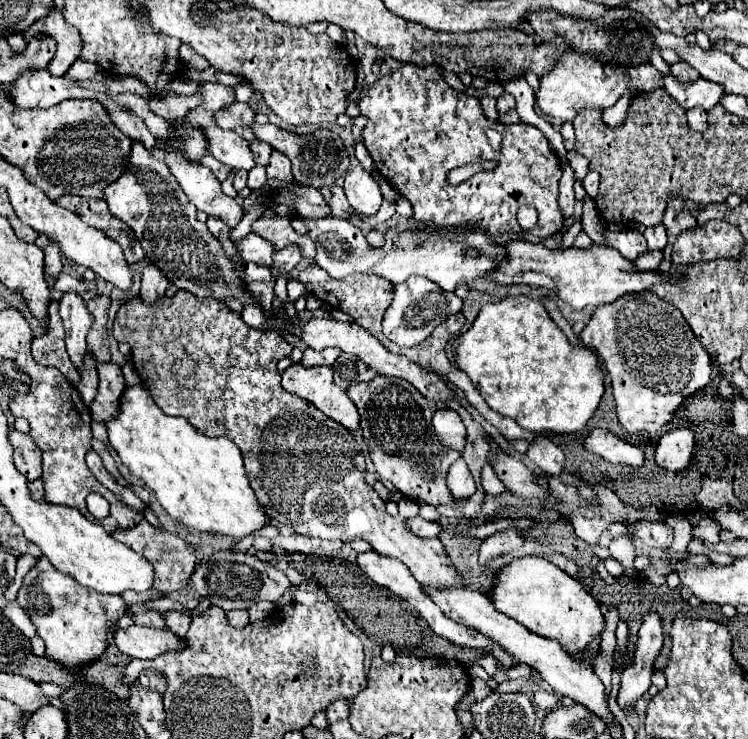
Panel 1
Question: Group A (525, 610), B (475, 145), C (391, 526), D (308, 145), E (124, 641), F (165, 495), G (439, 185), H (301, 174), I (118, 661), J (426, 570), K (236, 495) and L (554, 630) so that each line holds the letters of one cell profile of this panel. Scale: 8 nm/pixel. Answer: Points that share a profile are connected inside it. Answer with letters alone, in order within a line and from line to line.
A L
B G
C J
D H
E
F K
I

